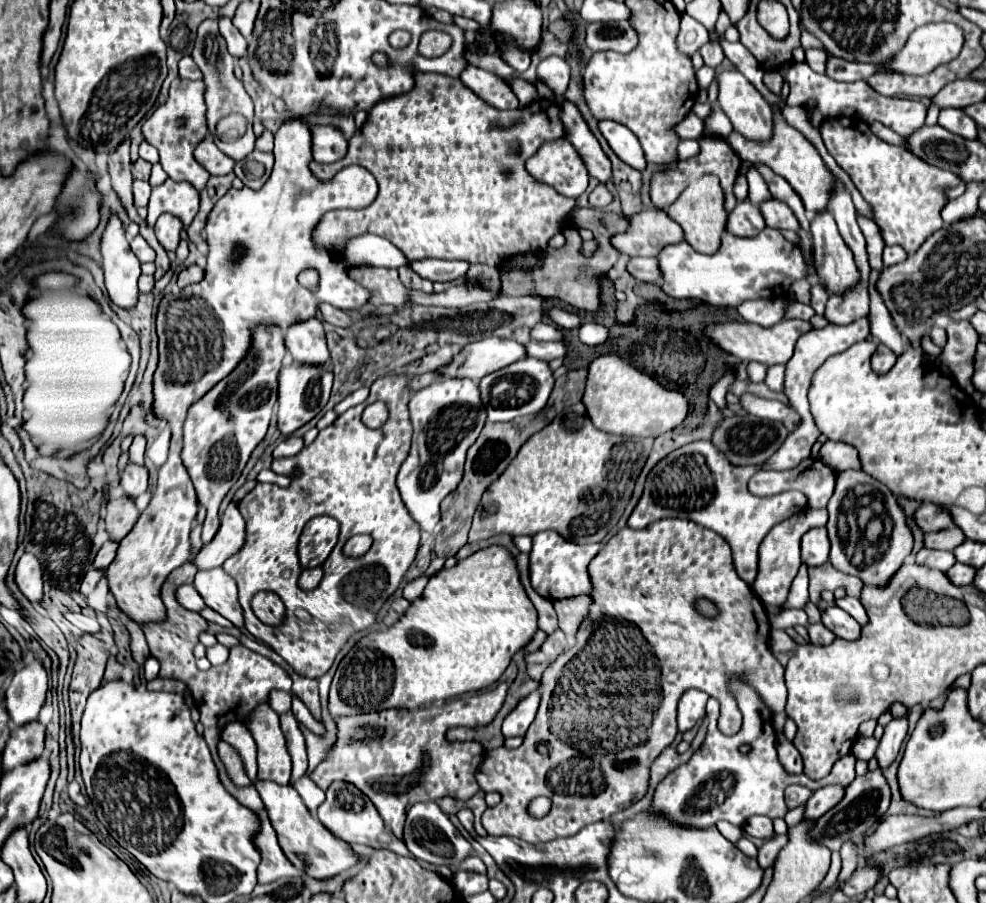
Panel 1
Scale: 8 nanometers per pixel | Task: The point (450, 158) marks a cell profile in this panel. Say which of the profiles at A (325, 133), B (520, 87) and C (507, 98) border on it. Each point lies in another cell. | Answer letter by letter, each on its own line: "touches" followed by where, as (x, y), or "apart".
A: touches (335, 161)
B: touches (528, 104)
C: touches (482, 97)

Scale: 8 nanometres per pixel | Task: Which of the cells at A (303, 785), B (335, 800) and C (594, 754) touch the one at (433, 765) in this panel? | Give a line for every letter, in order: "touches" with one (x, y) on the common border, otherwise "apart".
A: touches (316, 783)
B: touches (370, 801)
C: touches (476, 770)

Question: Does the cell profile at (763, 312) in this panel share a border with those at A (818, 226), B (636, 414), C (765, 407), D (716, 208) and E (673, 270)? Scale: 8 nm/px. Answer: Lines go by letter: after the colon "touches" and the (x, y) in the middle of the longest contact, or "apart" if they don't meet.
A: apart
B: apart
C: apart
D: apart
E: touches (752, 299)

